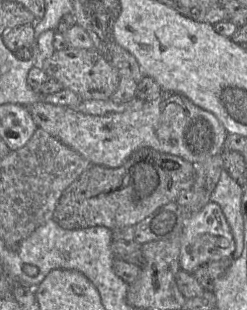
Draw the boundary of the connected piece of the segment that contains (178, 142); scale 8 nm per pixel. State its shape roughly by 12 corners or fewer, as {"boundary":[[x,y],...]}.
{"boundary":[[162,92],[137,109],[86,115],[41,100],[37,128],[91,165],[140,148],[192,164],[223,151],[213,113]]}

